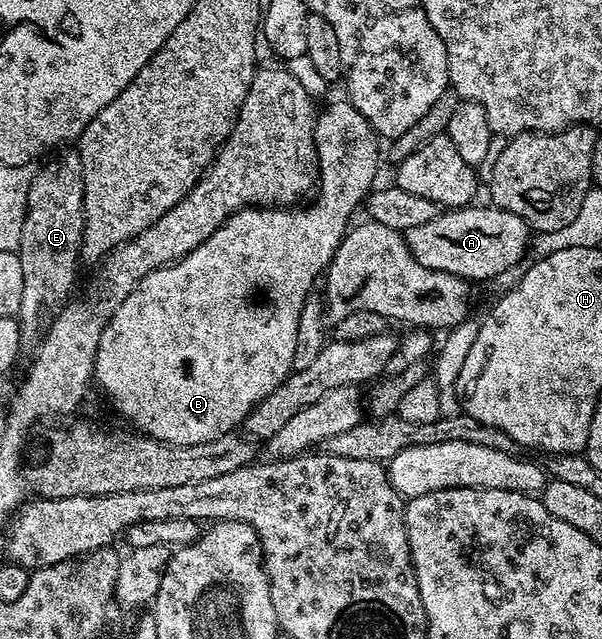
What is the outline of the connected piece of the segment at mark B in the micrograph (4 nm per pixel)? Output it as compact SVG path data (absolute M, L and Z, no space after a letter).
M349 100L341 101L342 102L332 103L323 114L321 111L321 113L317 115L314 123L314 150L316 151L316 157L318 159L319 172L316 183L316 195L318 194L318 199L316 199L311 206L306 206L307 204L299 205L297 208L263 208L261 206L251 206L249 208L238 210L227 222L223 222L216 232L212 232L212 236L208 236L202 244L197 246L191 254L186 254L178 262L168 266L162 266L156 272L144 276L144 280L140 280L140 284L136 284L136 288L128 296L128 300L124 300L124 304L120 304L120 308L114 310L113 316L108 320L108 324L100 336L100 344L96 348L93 381L96 383L96 386L98 382L99 388L106 393L107 400L110 401L132 425L134 425L131 427L133 427L135 431L141 432L143 435L152 438L157 438L159 442L167 442L173 446L187 446L188 444L204 444L205 442L211 442L212 440L216 440L216 436L224 436L225 434L231 433L235 428L241 427L243 423L245 423L247 416L252 412L252 408L256 408L256 404L260 404L260 400L264 400L264 396L268 396L268 392L272 392L293 371L293 352L296 349L297 324L299 323L301 308L303 308L306 298L309 297L315 289L313 288L314 277L316 277L318 273L319 277L319 275L327 269L328 265L330 265L330 261L332 261L335 252L337 252L337 248L341 243L342 238L345 237L348 227L351 225L352 219L350 220L350 213L352 213L357 206L359 209L359 207L363 205L366 195L371 193L372 187L375 185L375 183L373 184L374 177L378 174L379 135L374 133L374 130L368 124L366 117L360 113Z

